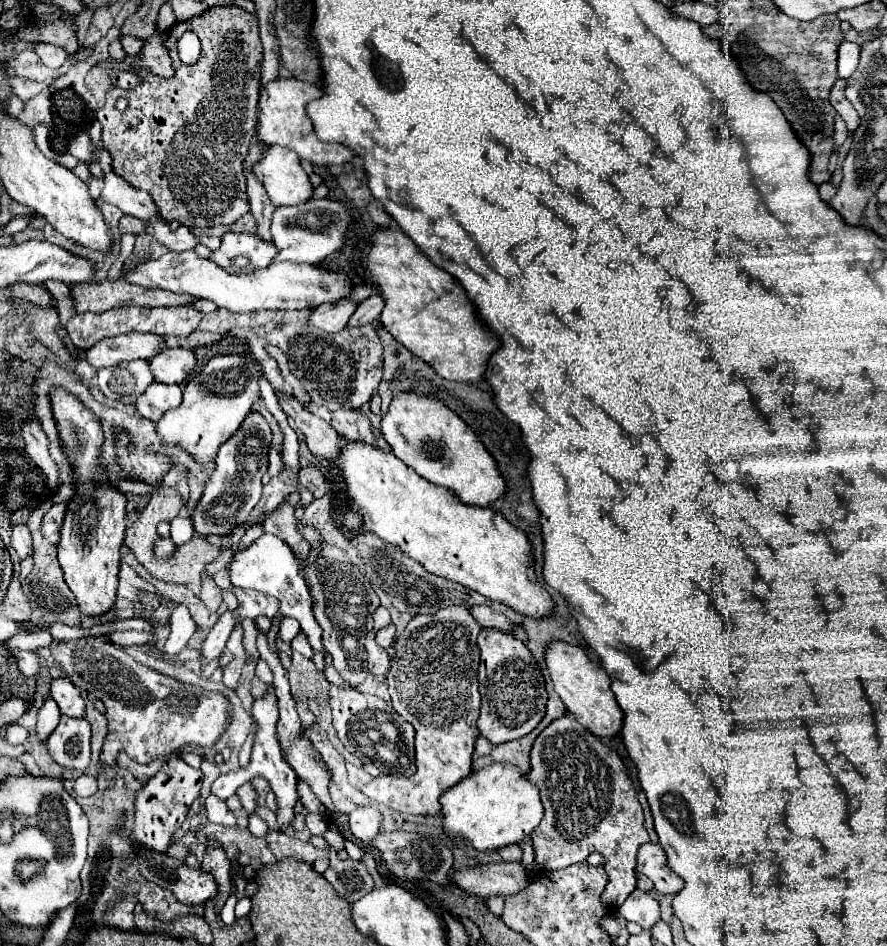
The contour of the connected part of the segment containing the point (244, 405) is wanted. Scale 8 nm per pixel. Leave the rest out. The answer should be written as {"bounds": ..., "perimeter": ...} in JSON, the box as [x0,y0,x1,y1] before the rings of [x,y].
{"bounds":[155,355,261,465],"perimeter":[[[245,355],[213,357],[205,369],[185,385],[183,403],[169,413],[163,413],[161,421],[155,423],[161,445],[183,449],[199,465],[211,463],[219,445],[239,429],[251,409],[257,409],[261,399],[257,379],[259,367],[247,361]]]}

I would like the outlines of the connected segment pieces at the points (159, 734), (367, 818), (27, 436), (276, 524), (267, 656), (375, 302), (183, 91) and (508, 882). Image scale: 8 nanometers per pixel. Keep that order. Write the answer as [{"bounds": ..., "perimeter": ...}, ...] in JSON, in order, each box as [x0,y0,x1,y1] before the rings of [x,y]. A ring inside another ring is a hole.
[{"bounds":[49,635,231,769],"perimeter":[[[95,635],[85,639],[53,639],[49,643],[49,651],[55,659],[55,663],[61,665],[61,669],[67,673],[71,683],[79,689],[85,689],[93,697],[101,699],[105,705],[105,717],[109,721],[109,735],[103,743],[99,763],[107,769],[117,767],[117,755],[125,751],[133,761],[141,765],[149,765],[151,761],[159,757],[167,757],[169,753],[177,751],[181,745],[191,743],[199,747],[213,747],[217,739],[223,735],[223,731],[229,725],[231,719],[231,701],[217,693],[217,691],[201,691],[193,685],[185,685],[173,677],[167,677],[147,665],[137,663],[129,653],[125,653],[117,643],[113,643],[107,635]]]},{"bounds":[349,809,381,843],"perimeter":[[[355,809],[349,815],[349,827],[357,841],[371,843],[373,837],[379,833],[381,825],[381,813],[377,809]]]},{"bounds":[21,419,57,489],"perimeter":[[[25,419],[21,425],[21,437],[25,441],[25,451],[27,455],[41,467],[41,471],[47,475],[49,487],[55,489],[57,487],[57,467],[55,463],[49,459],[47,453],[47,437],[41,429],[41,425],[37,421],[29,421]]]},{"bounds":[263,503,309,561],"perimeter":[[[281,503],[281,507],[277,509],[275,515],[271,515],[265,523],[263,523],[263,531],[281,537],[287,545],[291,545],[291,549],[295,549],[295,555],[299,561],[303,561],[303,557],[307,557],[309,553],[309,545],[303,541],[303,537],[297,533],[295,527],[295,517],[293,517],[293,507],[287,503]]]},{"bounds":[257,629,335,813],"perimeter":[[[257,629],[257,649],[259,649],[259,655],[261,659],[267,661],[267,665],[271,667],[273,671],[273,685],[275,685],[275,691],[277,691],[277,699],[279,699],[279,723],[277,723],[277,735],[279,735],[279,743],[281,743],[281,751],[285,755],[285,761],[291,765],[291,769],[297,773],[297,777],[301,781],[305,781],[311,791],[319,797],[319,801],[327,807],[327,813],[335,813],[335,807],[331,803],[331,795],[329,795],[329,781],[331,781],[331,771],[329,771],[329,765],[323,761],[323,757],[317,753],[317,749],[311,745],[311,741],[305,737],[305,731],[303,731],[303,725],[299,721],[299,715],[297,715],[297,709],[295,709],[295,699],[291,697],[289,693],[289,681],[287,681],[287,671],[279,659],[279,655],[269,647],[269,641],[267,641],[267,633],[263,633],[261,629]]]},{"bounds":[347,295,383,327],"perimeter":[[[373,295],[373,297],[367,297],[365,301],[361,301],[355,309],[355,313],[349,317],[349,323],[347,327],[357,327],[357,325],[367,325],[371,323],[373,319],[379,317],[383,309],[383,297],[381,295]]]},{"bounds":[95,5,263,227],"perimeter":[[[215,5],[193,19],[175,21],[167,29],[163,45],[169,51],[175,75],[159,77],[145,67],[131,69],[141,83],[131,89],[109,87],[105,105],[97,109],[95,117],[103,125],[103,147],[113,157],[113,171],[135,189],[151,193],[157,211],[165,221],[179,221],[181,225],[195,227],[195,213],[171,193],[171,181],[167,181],[167,149],[171,149],[171,141],[179,137],[179,129],[191,125],[191,121],[203,113],[207,101],[227,97],[239,113],[243,113],[251,101],[259,101],[259,65],[263,63],[263,47],[257,17],[235,5]],[[185,31],[193,31],[201,41],[201,57],[189,67],[181,65],[177,57],[177,41]],[[117,97],[129,99],[125,113],[115,109]]]},{"bounds":[451,861,529,899],"perimeter":[[[505,861],[467,867],[455,871],[451,879],[467,893],[479,895],[483,899],[501,897],[501,895],[509,897],[521,893],[529,885],[525,867],[521,863],[505,863]]]}]

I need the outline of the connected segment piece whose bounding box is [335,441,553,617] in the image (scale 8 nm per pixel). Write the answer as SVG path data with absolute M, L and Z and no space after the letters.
M345 441L339 449L339 457L335 461L339 467L339 475L345 483L349 505L355 513L363 517L363 527L383 541L397 545L411 559L419 561L429 573L451 579L463 587L469 587L491 601L505 603L527 617L545 617L551 613L551 597L539 585L533 571L531 545L527 537L515 529L501 513L495 513L491 507L471 507L463 505L449 489L429 483L419 477L411 467L399 461L393 453L385 453L377 447L371 447L363 441Z

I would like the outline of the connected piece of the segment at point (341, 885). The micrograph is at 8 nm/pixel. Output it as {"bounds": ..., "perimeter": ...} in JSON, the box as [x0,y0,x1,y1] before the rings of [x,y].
{"bounds":[323,851,375,903],"perimeter":[[[331,851],[331,865],[323,873],[323,877],[333,885],[337,895],[349,903],[359,901],[375,887],[363,861],[337,859],[335,851]]]}

